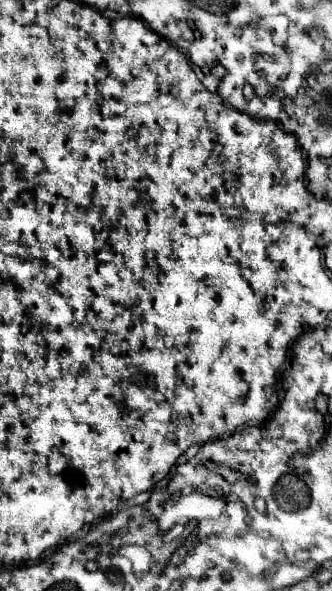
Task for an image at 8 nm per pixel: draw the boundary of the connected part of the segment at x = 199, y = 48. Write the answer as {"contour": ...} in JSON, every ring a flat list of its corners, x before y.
{"contour":[[202,38,195,40,195,42,189,47,188,55,190,61,199,67,204,65,204,63,210,63,210,65,220,64,216,61,214,51,210,49,210,43,204,41]]}

